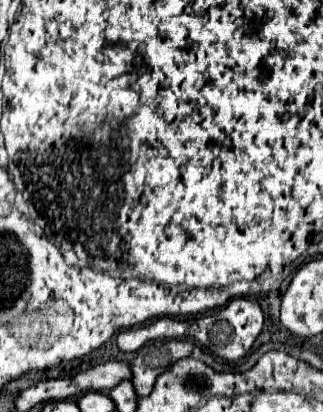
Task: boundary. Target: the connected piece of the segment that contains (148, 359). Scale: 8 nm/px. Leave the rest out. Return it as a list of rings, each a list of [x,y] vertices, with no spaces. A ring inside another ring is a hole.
[[[156,340],[140,348],[136,358],[130,362],[134,372],[132,382],[138,396],[148,396],[152,392],[156,378],[168,366],[172,366],[172,362],[188,358],[190,348],[194,350],[194,346],[190,346],[188,340],[162,340],[162,342]]]

